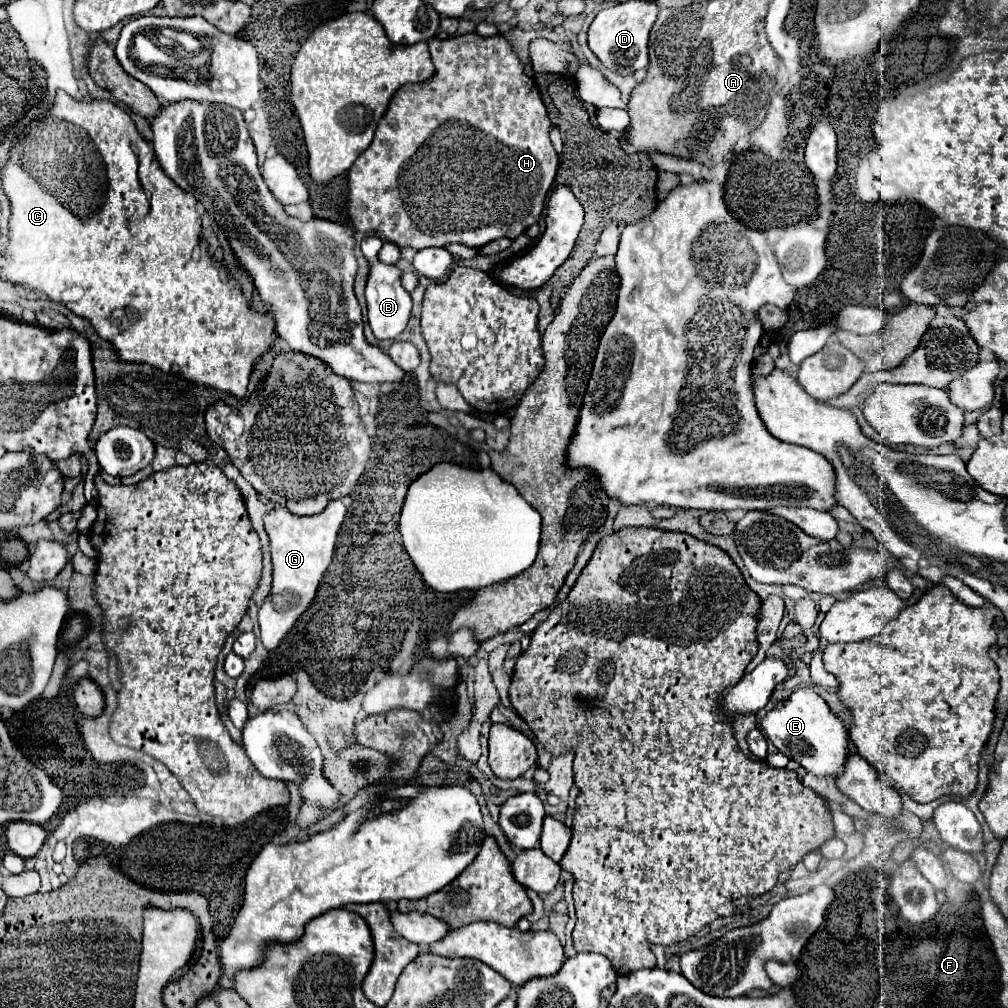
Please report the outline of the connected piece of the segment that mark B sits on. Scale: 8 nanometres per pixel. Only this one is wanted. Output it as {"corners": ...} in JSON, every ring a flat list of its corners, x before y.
{"corners":[[366,236,360,244,360,250,364,254,364,258,368,260,370,264,370,274,368,274,368,282,366,282,366,302,368,302,368,322,370,322,370,328,374,332,374,336,378,340,394,340,408,324,408,318,410,318,410,310,412,310,412,298,410,294,404,290,402,282,400,282,400,276,402,276,402,270,398,266,388,266,384,262,380,262,378,258,378,252,382,248,382,240,378,236]]}

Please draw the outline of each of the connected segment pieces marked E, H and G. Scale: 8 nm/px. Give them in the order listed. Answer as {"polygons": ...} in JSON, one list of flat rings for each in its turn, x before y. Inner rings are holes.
{"polygons":[[[814,688,794,690,786,702,778,704,772,712,766,714,762,728,778,752,798,762,802,768,806,768,806,772,826,778,836,778,840,772,844,772,844,764,850,756,848,730,844,722,832,714,828,704,816,694]],[[472,32,472,34,462,34,462,36,456,36,456,38,448,38,448,40,438,40,438,38,432,38,432,40,428,40,428,46,430,46,430,54,432,54,432,62,434,62,434,68,436,68,436,72,434,72,434,76,432,76,432,78,430,78,430,80,426,80,426,84,406,84,406,86,402,86,402,88,400,88,400,90,398,90,398,92,396,92,396,94,394,94,394,96,392,96,392,100,390,100,390,104,388,104,388,110,386,110,386,114,384,114,384,116,382,116,382,120,380,120,380,124,378,124,378,128,376,128,376,134,374,134,374,140,372,140,372,144,370,144,370,146,368,146,368,148,366,148,366,150,364,150,364,152,362,152,362,154,360,154,360,156,358,156,358,158,356,158,356,160,354,160,354,164,352,164,352,168,350,168,350,174,348,174,348,186,350,186,350,218,352,218,352,224,354,224,354,230,356,230,356,232,362,232,362,234,378,234,378,236,382,236,382,238,384,238,384,240,388,240,388,242,394,242,394,244,398,244,398,246,400,246,400,248,402,248,402,246,410,246,410,248,414,248,414,250,422,250,422,248,430,248,430,246,448,246,448,244,454,244,454,242,456,242,456,244,464,244,464,246,470,246,470,248,482,248,482,246,486,246,486,244,490,244,490,242,494,242,494,240,498,240,498,238,512,238,512,240,514,240,514,238,518,238,518,236,520,236,520,234,524,234,524,232,526,232,526,230,528,230,528,228,530,228,530,226,532,226,532,224,536,224,536,222,538,222,538,220,540,220,540,214,542,214,542,210,544,210,544,202,546,202,546,196,548,196,548,192,550,192,550,188,552,188,552,182,554,182,554,174,556,174,556,168,558,168,558,156,556,156,556,152,554,152,554,148,552,148,552,142,550,142,550,126,552,126,552,122,550,122,550,116,548,116,548,110,546,110,546,104,544,104,544,100,542,100,542,96,540,96,540,90,538,90,538,86,536,86,536,82,534,82,534,78,532,78,532,76,528,76,528,74,526,74,526,72,524,72,524,62,520,62,520,58,518,58,518,54,516,54,516,52,514,52,514,48,512,48,512,44,510,44,510,42,508,42,508,40,506,40,506,38,504,38,504,36,500,36,500,34,498,34,498,36,492,36,492,38,484,38,484,36,480,36,480,34,476,34,476,32],[460,134,462,134,462,138,468,138,468,134,470,134,470,140,472,140,472,142,464,142,464,140,462,140,462,142,458,142,458,138,460,138],[410,168,414,168,414,170,420,170,420,172,418,172,418,174,412,174,412,172,410,172,410,176,408,176,408,178,412,178,412,180,410,180,410,182,406,182,406,184,404,184,404,180,402,180,402,176,404,176,404,174,408,174,408,170,410,170],[422,172,424,172,424,174,428,174,428,176,430,176,430,178,422,178,422,180,420,180,420,174,422,174]],[[334,500,324,508,324,512,314,514,314,516,300,518,288,512,288,508,284,506,274,508,272,512,264,516,264,528,270,536,270,552,272,552,272,562,274,562,272,592,264,600,258,612,260,640,264,648,274,650,284,640,284,636,292,630,296,620,312,604,318,584,322,580,322,574,332,562,336,536,346,512,348,512,346,504,342,500]]]}

